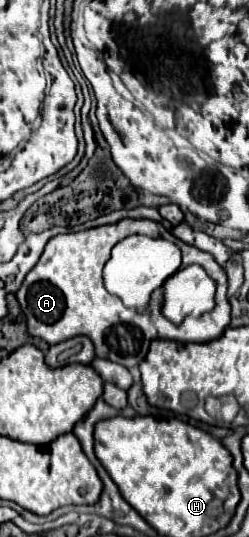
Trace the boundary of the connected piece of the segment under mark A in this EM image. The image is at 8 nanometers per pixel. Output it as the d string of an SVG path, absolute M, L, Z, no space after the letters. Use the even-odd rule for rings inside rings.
M120 220L116 224L98 226L82 232L68 232L54 236L38 264L26 274L20 290L16 292L20 308L26 316L28 334L46 340L48 344L58 344L74 336L88 336L96 346L98 358L108 358L126 368L138 366L148 354L150 340L168 338L178 342L208 342L218 338L230 324L230 304L226 298L226 272L216 264L216 260L200 252L194 246L186 246L176 240L162 224L152 220ZM132 234L146 234L150 238L166 238L182 250L182 268L198 264L216 282L216 306L198 318L184 318L182 324L172 324L168 318L160 316L158 310L152 316L144 316L132 308L126 308L120 298L108 294L102 282L102 268L110 260L110 250Z

